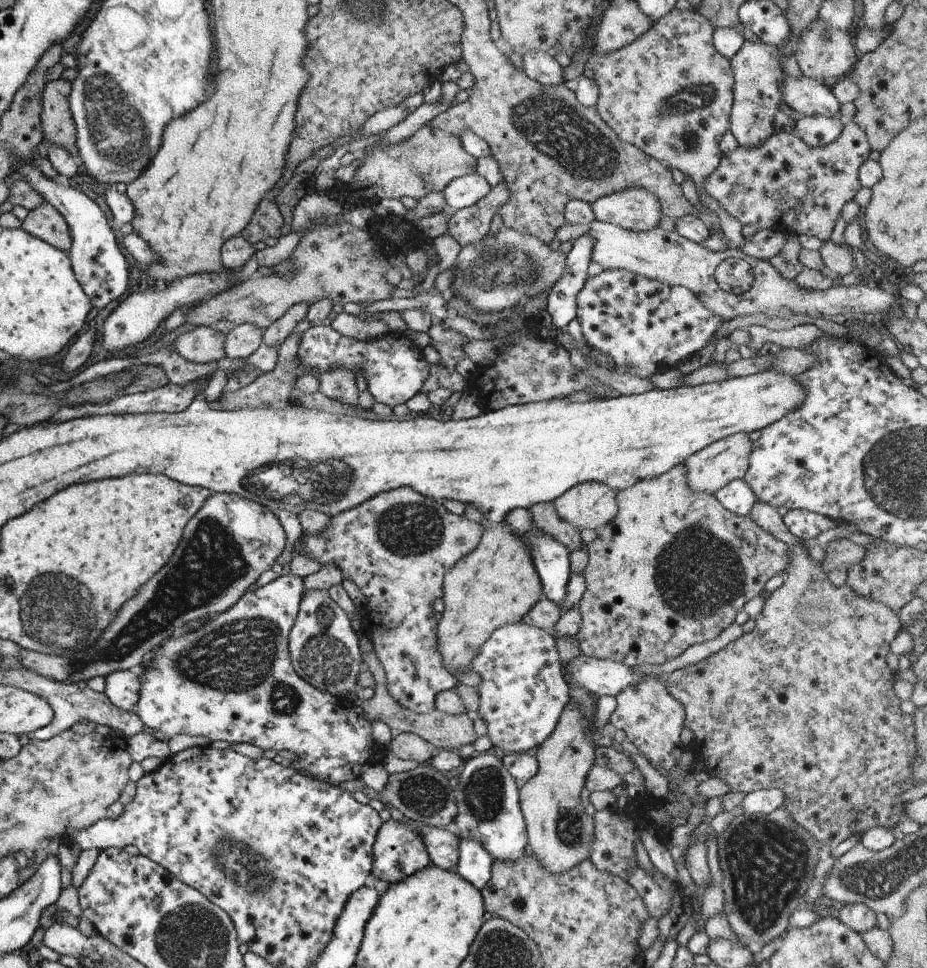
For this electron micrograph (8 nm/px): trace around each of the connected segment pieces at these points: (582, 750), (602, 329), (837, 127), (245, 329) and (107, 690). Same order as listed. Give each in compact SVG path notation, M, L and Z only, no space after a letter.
M569 700L561 710L551 734L541 742L535 752L537 774L518 787L519 808L526 828L526 845L524 852L533 854L537 862L549 872L559 874L573 868L576 864L587 859L591 842L593 842L593 823L582 806L585 797L584 782L587 771L594 764L594 749L596 744L587 734L587 718L581 718L579 708L573 700Z
M621 269L602 270L597 275L585 277L575 302L577 306L575 318L590 351L597 350L605 354L616 367L614 370L639 376L639 378L650 378L652 374L672 370L679 362L693 356L711 340L716 343L715 332L724 322L711 310L707 310L705 305L699 302L699 298L687 288L659 284L655 280Z
M804 116L796 121L795 131L799 140L803 140L809 148L821 148L833 142L841 132L844 121L838 116Z
M240 324L226 334L223 342L225 357L232 359L246 359L251 356L262 343L263 330L255 324Z
M119 670L104 677L103 693L119 710L133 711L139 696L140 682L134 670Z

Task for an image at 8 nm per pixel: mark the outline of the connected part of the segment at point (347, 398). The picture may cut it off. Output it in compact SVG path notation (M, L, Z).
M331 368L314 376L319 381L318 391L327 398L337 400L338 403L357 406L358 392L355 387L355 376L343 368Z

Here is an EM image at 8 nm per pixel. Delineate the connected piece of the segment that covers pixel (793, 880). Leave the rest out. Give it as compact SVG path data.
M782 807L766 815L732 817L727 828L717 834L716 844L723 890L722 912L737 936L736 943L747 949L750 942L762 947L781 937L788 930L791 914L805 907L803 896L824 849Z

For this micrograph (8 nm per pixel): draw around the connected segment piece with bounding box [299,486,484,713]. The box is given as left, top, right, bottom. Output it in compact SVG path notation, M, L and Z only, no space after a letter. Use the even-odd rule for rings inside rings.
M402 486L379 492L365 502L334 514L329 524L317 536L299 537L301 554L310 556L319 564L335 564L343 580L351 580L359 592L366 596L367 603L361 608L362 629L373 644L377 660L383 667L387 692L395 700L398 709L417 713L431 712L435 696L444 690L451 690L457 684L454 677L443 668L437 654L435 626L431 607L433 601L443 596L443 576L463 556L473 552L481 540L484 529L479 523L471 522L463 515L449 512L441 501L421 496L410 488Z

